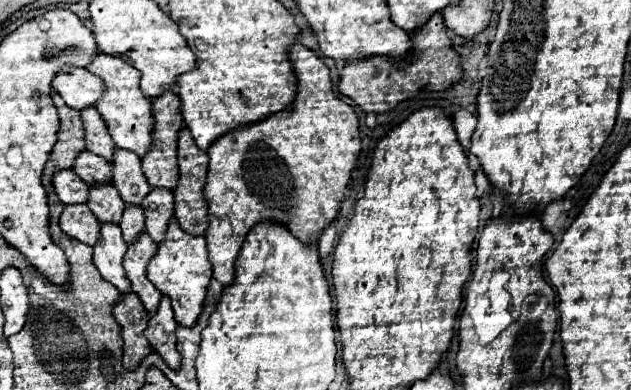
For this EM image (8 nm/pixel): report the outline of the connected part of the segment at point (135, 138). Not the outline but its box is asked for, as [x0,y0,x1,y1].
[87,53,155,157]

